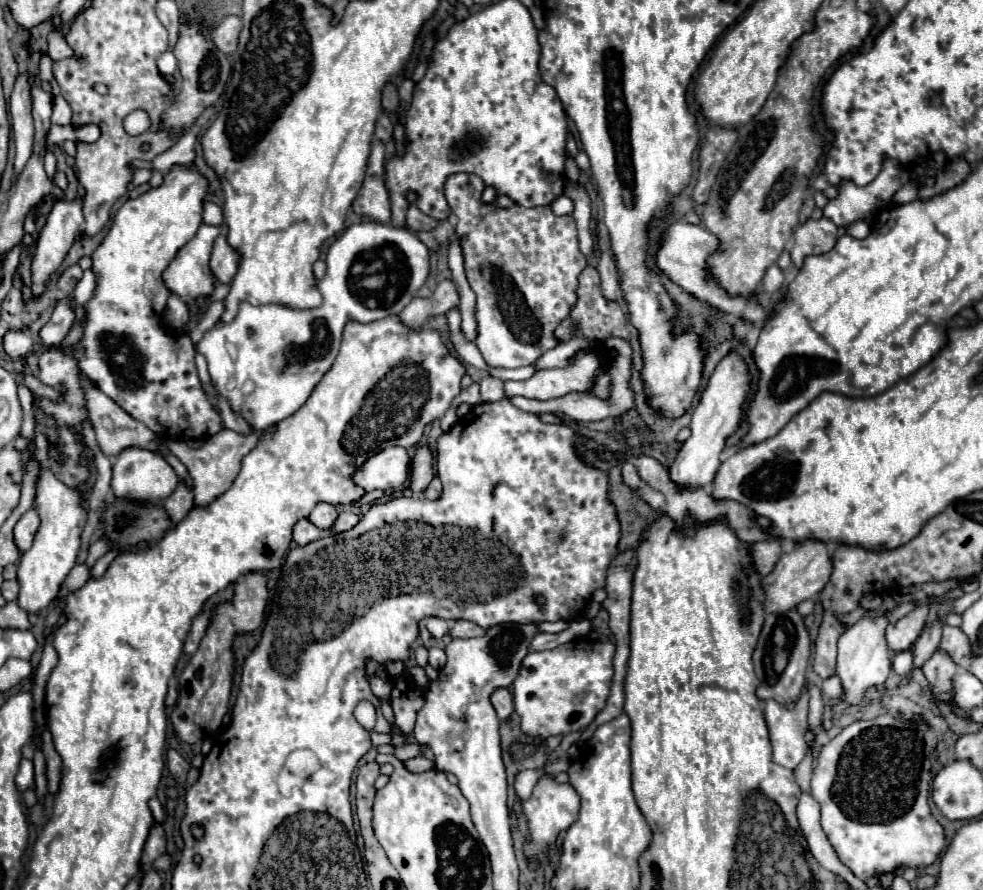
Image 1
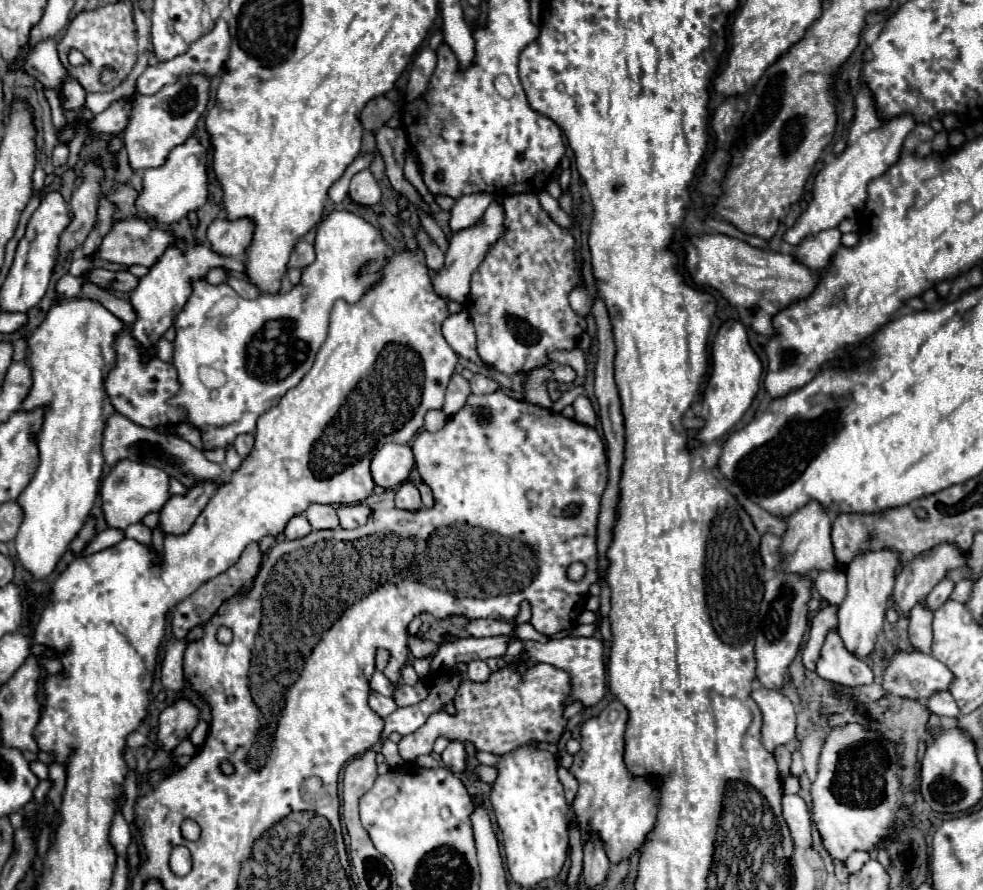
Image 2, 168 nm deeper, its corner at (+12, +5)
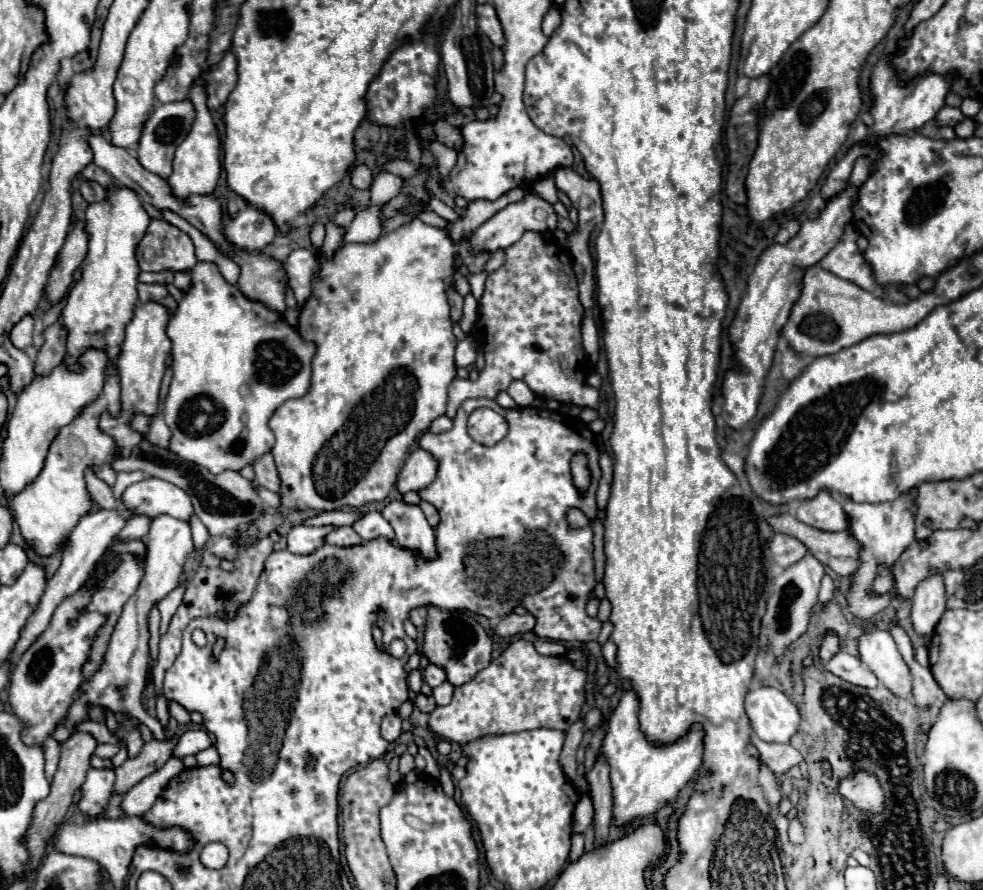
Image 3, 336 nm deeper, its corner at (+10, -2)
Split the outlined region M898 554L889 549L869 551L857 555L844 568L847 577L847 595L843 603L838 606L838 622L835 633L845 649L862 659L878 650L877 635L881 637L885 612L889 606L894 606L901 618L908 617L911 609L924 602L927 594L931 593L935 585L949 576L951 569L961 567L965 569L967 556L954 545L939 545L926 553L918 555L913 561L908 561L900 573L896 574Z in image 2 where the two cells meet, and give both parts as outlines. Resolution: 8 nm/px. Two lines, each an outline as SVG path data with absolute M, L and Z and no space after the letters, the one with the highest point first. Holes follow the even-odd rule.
M949 544L939 545L918 555L913 561L908 561L900 570L900 573L896 574L896 584L891 598L892 606L901 615L901 618L908 617L911 609L918 603L924 602L927 594L931 593L935 585L951 574L947 571L957 569L957 567L961 567L961 570L965 569L966 561L967 556L961 553L957 547Z
M889 549L869 551L857 555L849 565L844 568L847 577L847 595L843 603L838 606L838 622L835 633L845 649L862 659L878 650L877 635L881 637L885 612L892 605L891 598L896 584L896 567L898 554Z

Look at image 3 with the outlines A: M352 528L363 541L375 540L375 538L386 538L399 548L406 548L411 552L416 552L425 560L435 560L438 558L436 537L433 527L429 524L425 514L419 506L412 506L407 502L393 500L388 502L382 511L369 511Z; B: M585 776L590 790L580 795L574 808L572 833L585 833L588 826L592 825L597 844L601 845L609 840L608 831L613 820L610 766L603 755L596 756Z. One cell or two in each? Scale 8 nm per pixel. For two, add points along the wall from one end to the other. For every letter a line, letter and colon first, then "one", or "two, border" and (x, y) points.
A: two, border (381, 512), (382, 517), (393, 530), (394, 542)
B: two, border (589, 793), (594, 812), (593, 825)

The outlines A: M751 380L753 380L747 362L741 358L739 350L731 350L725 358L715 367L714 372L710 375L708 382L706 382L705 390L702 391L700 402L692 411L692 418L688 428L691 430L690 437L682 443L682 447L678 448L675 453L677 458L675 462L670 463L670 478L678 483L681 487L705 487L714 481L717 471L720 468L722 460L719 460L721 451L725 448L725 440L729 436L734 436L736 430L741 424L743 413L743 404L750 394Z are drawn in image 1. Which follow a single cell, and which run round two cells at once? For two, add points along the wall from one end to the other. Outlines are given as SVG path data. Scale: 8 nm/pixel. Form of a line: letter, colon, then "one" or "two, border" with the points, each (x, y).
A: one

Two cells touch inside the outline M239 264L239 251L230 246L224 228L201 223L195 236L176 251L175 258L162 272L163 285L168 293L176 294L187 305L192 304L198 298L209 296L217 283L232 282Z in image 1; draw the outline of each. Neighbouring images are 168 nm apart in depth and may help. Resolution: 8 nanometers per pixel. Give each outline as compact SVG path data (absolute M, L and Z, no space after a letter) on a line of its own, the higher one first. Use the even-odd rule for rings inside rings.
M201 223L195 236L184 243L179 251L176 251L175 258L168 263L167 268L162 272L163 285L167 288L168 293L176 294L188 305L198 300L198 298L209 296L213 292L218 280L211 271L210 256L216 238L223 232L223 227Z
M225 232L216 238L210 256L210 267L218 283L230 283L240 264L239 251L230 246Z

